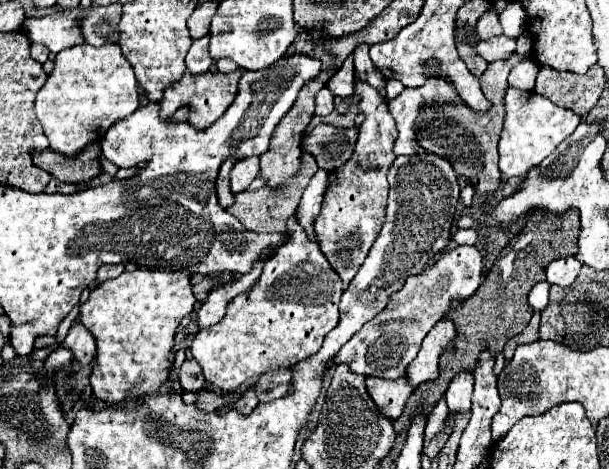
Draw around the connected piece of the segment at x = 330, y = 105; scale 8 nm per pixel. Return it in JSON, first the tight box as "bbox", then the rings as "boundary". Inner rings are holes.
{"bbox":[315,88,335,116],"boundary":[[[323,88],[323,90],[317,94],[315,102],[317,102],[317,110],[315,110],[315,114],[319,114],[319,116],[327,116],[327,114],[331,114],[333,108],[335,108],[335,94],[333,94],[329,88]]]}

